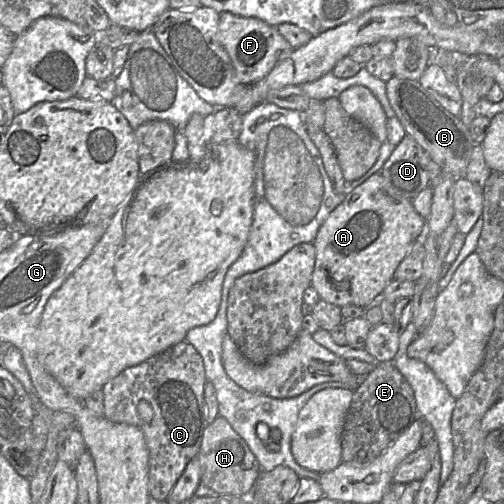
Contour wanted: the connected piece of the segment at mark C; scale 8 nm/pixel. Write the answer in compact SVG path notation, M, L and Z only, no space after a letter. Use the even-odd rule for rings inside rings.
M184 340L139 365L123 370L102 388L103 417L114 423L135 426L145 437L149 452L148 488L150 496L155 500L167 500L187 464L197 457L207 426L205 383L202 358ZM141 400L147 401L153 409L153 418L149 423L141 420L138 415L137 406Z

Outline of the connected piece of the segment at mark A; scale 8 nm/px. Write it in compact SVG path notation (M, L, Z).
M376 172L361 185L349 191L320 226L313 241L315 265L311 286L319 298L338 307L355 305L363 309L370 307L385 287L392 281L394 272L406 257L413 243L426 235L426 222L412 206L412 200L394 191L380 172Z

